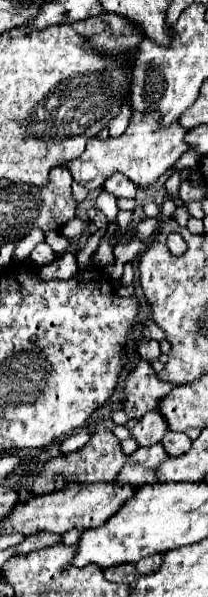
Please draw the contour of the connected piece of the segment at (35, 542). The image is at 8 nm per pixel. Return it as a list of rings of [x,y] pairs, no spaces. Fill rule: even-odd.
[[[39,531],[39,533],[33,533],[33,535],[25,537],[21,541],[21,545],[17,545],[17,553],[19,555],[25,555],[25,553],[37,551],[41,547],[49,547],[51,543],[59,543],[59,541],[61,541],[61,535],[49,533],[49,531]]]

